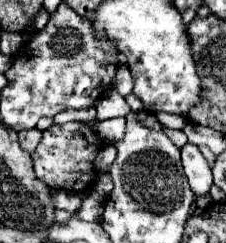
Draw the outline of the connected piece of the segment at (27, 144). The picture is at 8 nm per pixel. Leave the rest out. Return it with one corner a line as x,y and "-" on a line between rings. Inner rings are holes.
28,129
28,131
20,131
18,137
20,137
22,149
26,149
28,153
32,153
32,151
36,149
36,145
40,143
40,139
42,139
42,131
38,131
38,129

